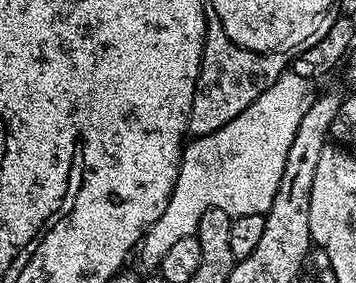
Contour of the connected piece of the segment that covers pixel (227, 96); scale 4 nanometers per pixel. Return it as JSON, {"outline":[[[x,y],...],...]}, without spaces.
{"outline":[[[222,42],[218,46],[204,44],[204,57],[200,63],[200,83],[198,95],[194,98],[188,115],[188,132],[193,137],[214,134],[226,122],[238,118],[246,106],[250,106],[267,90],[290,65],[282,60],[264,60],[260,56],[240,54],[236,50],[222,52]]]}

